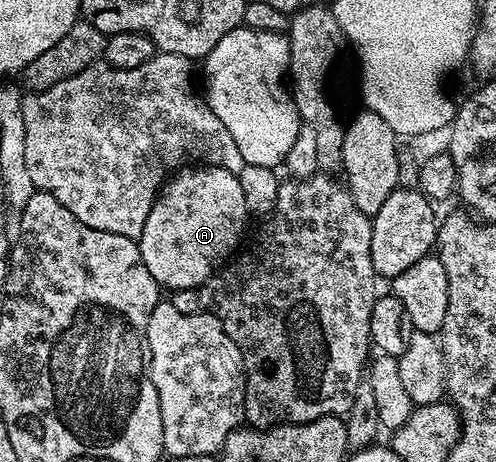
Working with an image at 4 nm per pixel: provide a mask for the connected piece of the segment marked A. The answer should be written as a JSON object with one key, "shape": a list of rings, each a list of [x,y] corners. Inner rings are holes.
{"shape":[[[207,164],[181,169],[157,194],[150,216],[146,216],[146,228],[142,228],[142,236],[138,239],[142,260],[150,276],[154,276],[156,285],[165,291],[193,290],[211,278],[217,267],[229,257],[227,254],[239,244],[248,221],[246,196],[242,196],[242,184],[237,175],[221,166]]]}

